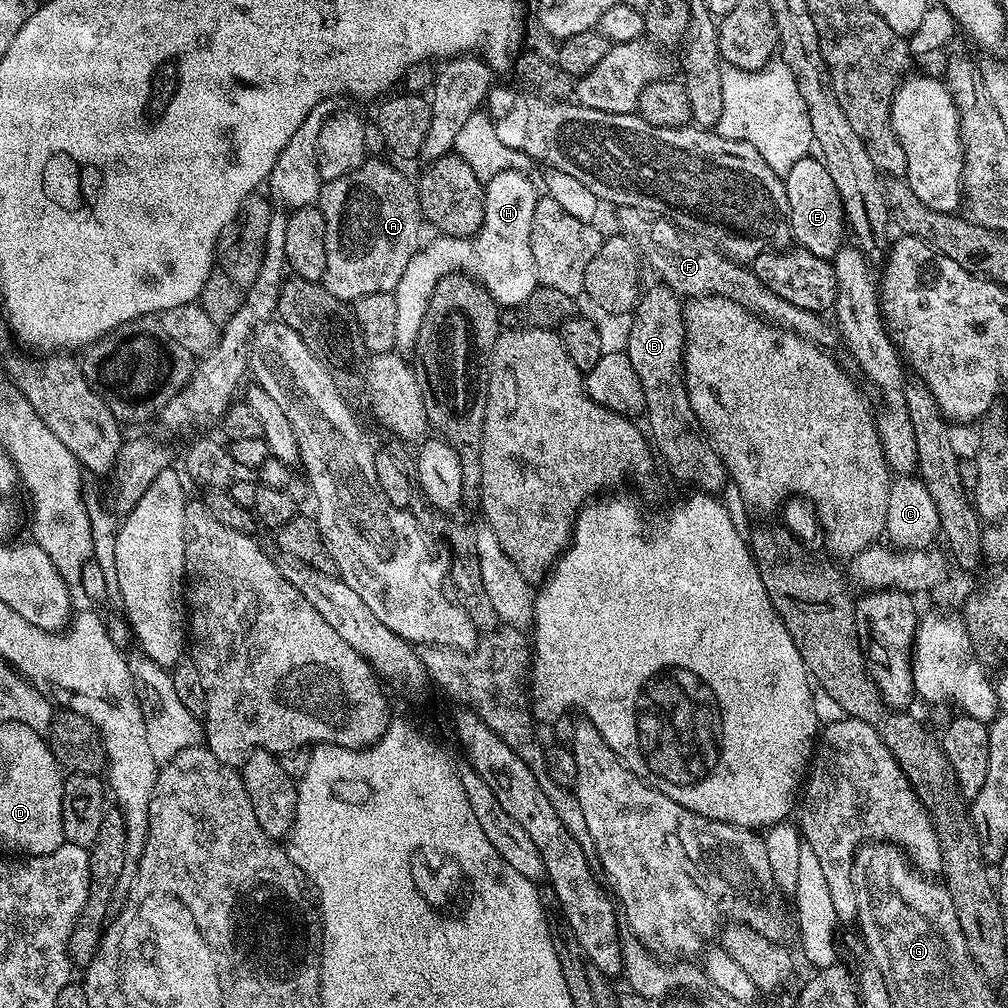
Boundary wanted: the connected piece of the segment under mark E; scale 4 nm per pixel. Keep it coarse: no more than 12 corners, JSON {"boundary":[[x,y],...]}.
{"boundary":[[809,154],[782,179],[792,240],[831,261],[845,243],[838,190]]}

